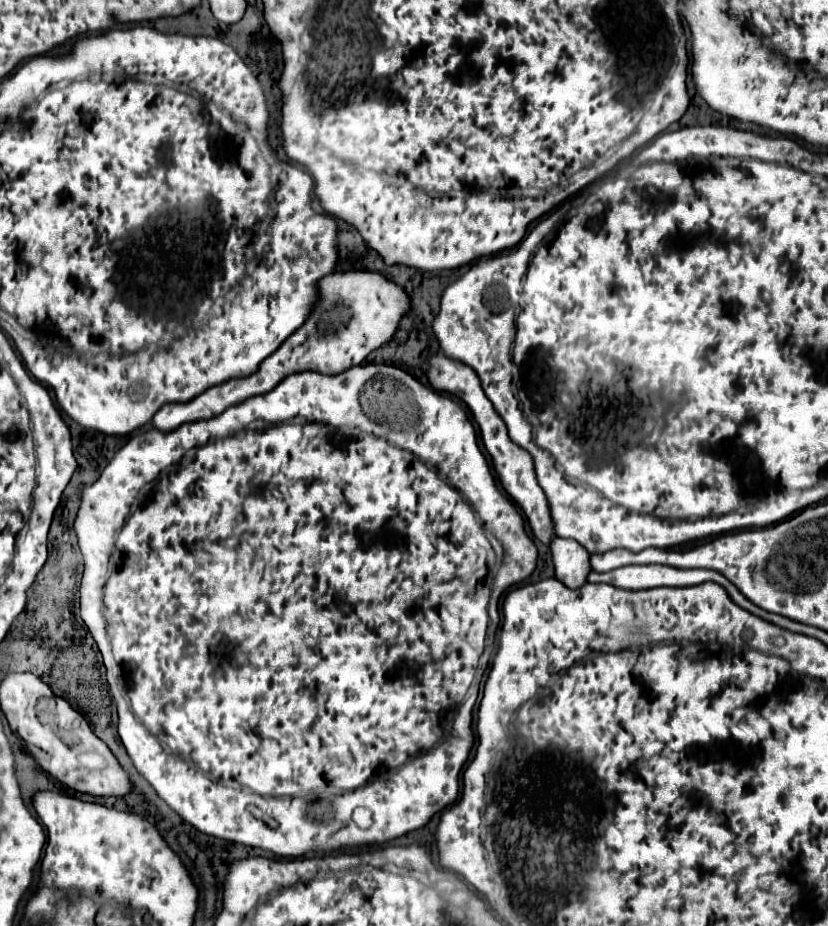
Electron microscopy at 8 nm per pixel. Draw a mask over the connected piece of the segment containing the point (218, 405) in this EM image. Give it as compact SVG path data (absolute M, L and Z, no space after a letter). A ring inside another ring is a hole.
M333 271L319 283L319 305L315 305L305 327L299 327L263 365L257 373L241 379L231 379L223 385L215 385L201 393L193 401L183 405L163 405L153 417L153 425L159 431L173 431L175 427L191 421L213 419L233 405L243 403L243 399L263 395L275 389L285 377L299 371L317 371L323 375L339 375L349 367L361 365L369 353L377 351L389 343L401 323L401 319L411 311L411 299L405 289L389 281L383 273L375 271ZM321 319L337 319L337 333L319 335L317 323Z

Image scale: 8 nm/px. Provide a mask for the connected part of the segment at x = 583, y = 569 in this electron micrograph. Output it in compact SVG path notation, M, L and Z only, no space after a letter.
M557 537L551 543L551 553L555 563L555 579L559 579L569 589L587 583L587 573L591 573L589 553L577 541Z

